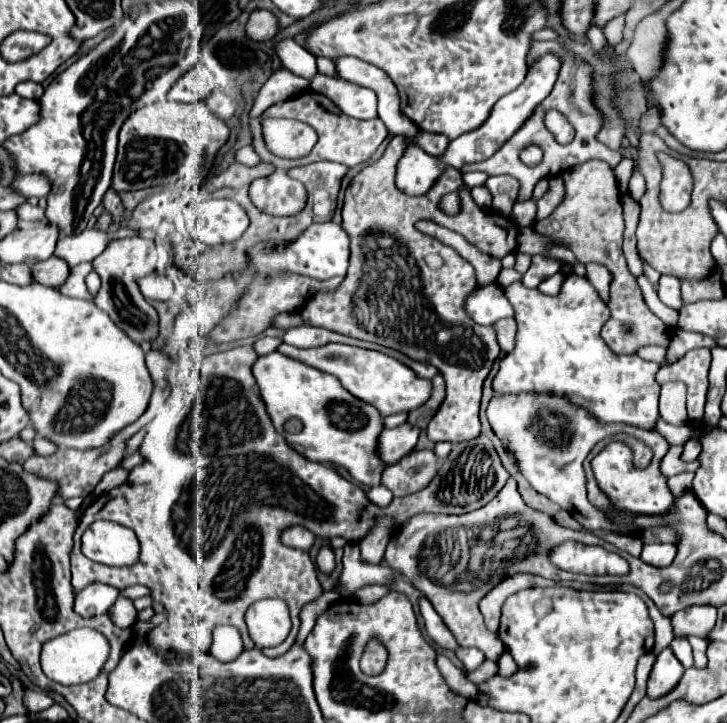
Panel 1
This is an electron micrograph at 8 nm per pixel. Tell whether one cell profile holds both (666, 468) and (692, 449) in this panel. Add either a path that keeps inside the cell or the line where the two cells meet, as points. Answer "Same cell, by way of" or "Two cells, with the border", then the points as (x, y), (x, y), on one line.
Two cells, with the border (684, 445), (682, 459), (686, 463), (691, 463), (697, 460)

